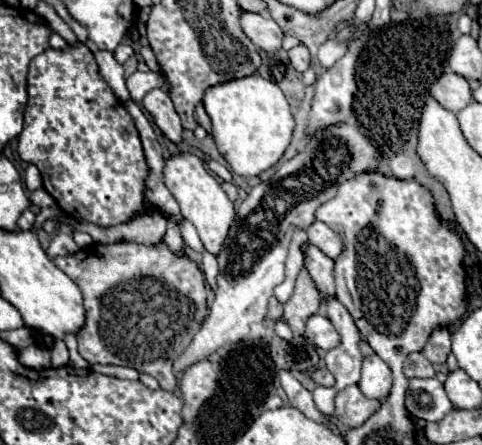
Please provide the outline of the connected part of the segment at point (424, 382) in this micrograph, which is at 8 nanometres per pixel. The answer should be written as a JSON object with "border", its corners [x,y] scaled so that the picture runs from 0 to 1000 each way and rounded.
{"border":[[[846,852],[846,883],[842,883],[842,919],[871,942],[884,946],[913,946],[925,928],[942,919],[934,906],[921,865],[896,852]]]}

